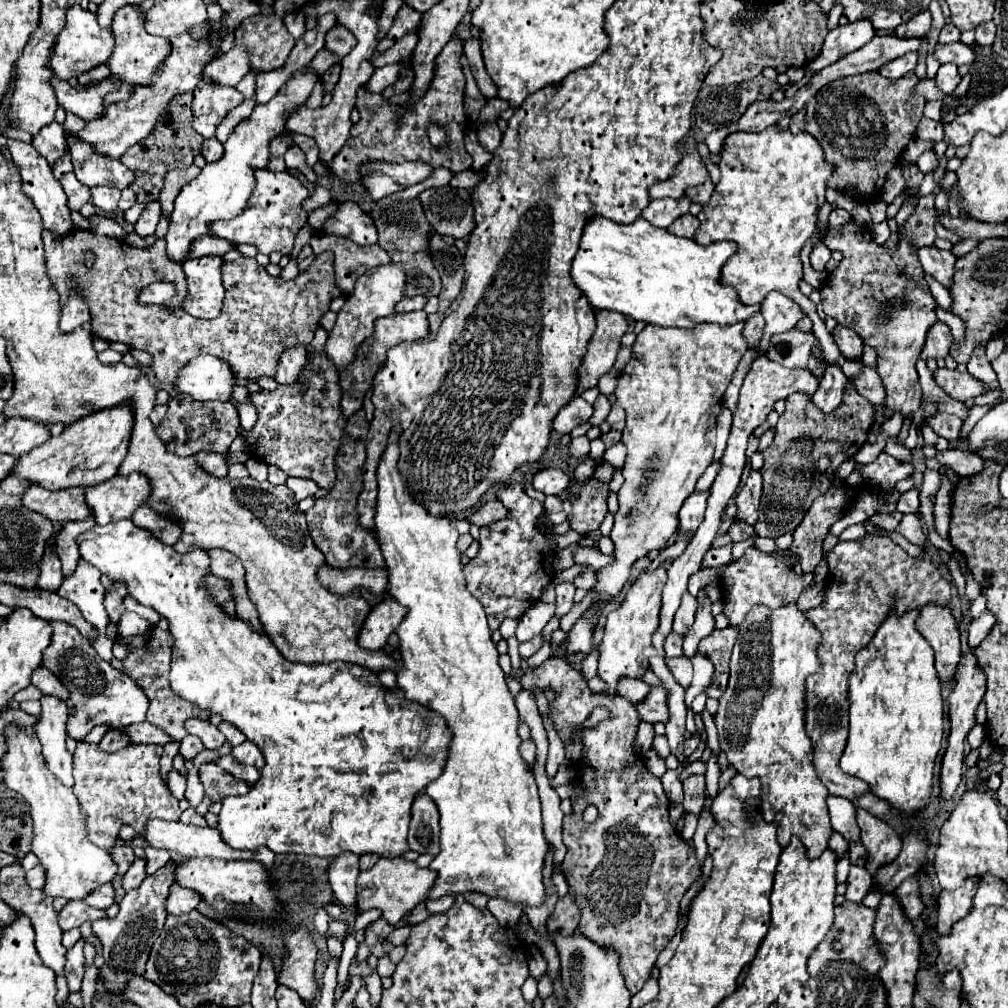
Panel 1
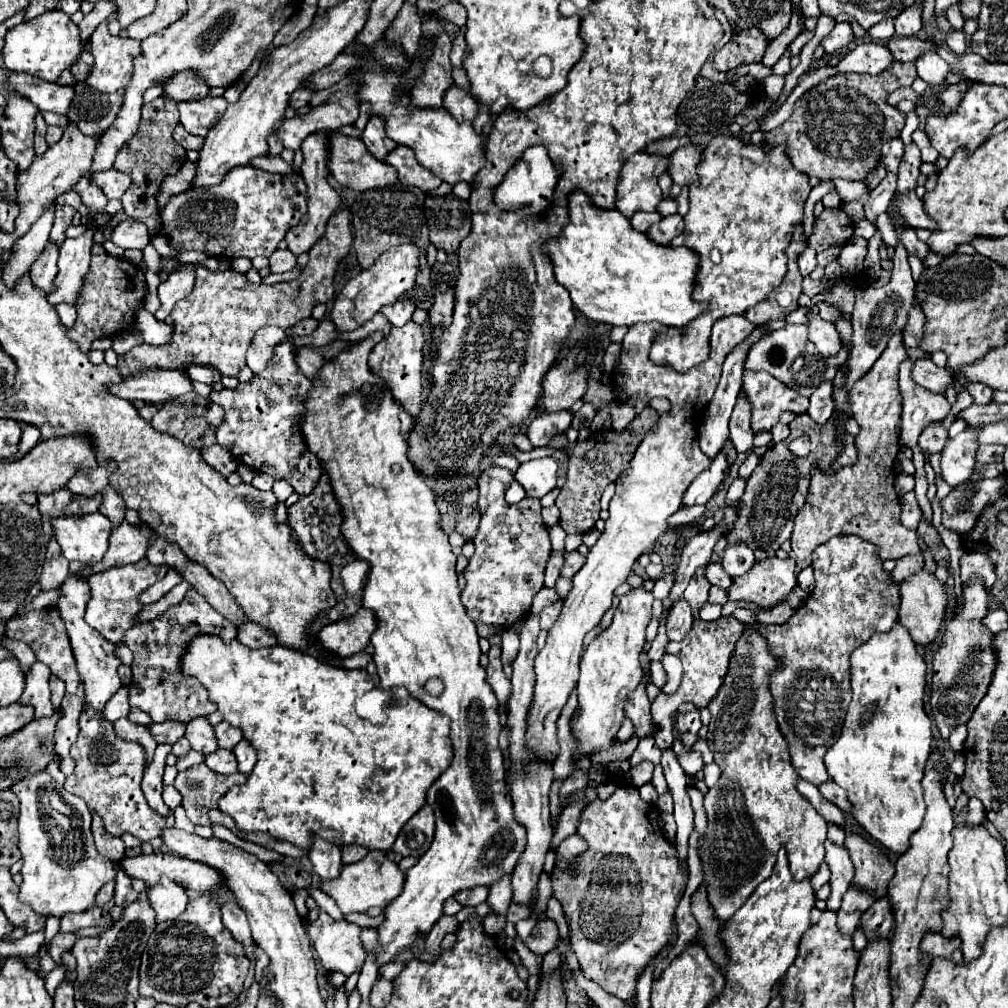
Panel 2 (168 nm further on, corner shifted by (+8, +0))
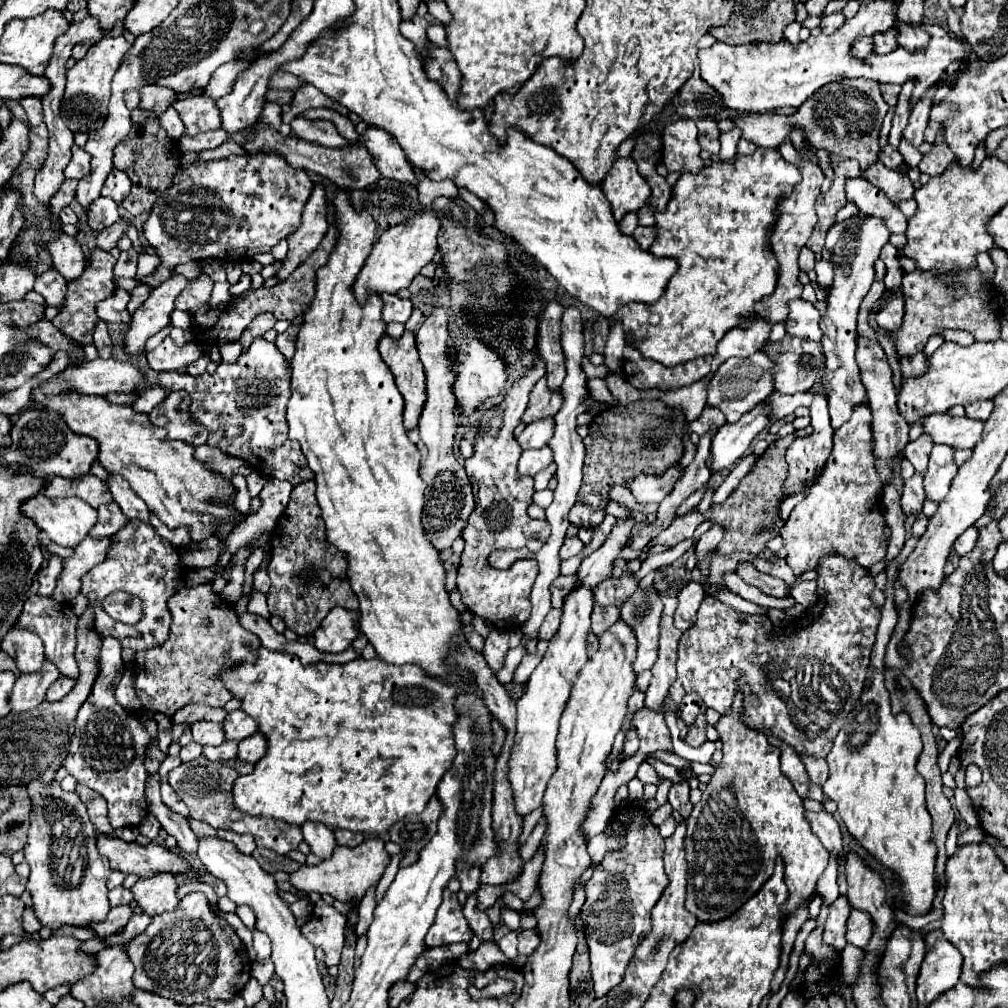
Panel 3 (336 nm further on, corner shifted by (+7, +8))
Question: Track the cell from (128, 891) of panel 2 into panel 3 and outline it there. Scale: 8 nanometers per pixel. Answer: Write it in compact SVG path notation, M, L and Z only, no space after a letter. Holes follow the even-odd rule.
M118 886L118 888L114 888L114 890L110 890L108 892L108 900L110 900L110 904L112 906L120 906L120 904L130 904L132 902L132 892L128 890L128 888L124 888L124 886Z

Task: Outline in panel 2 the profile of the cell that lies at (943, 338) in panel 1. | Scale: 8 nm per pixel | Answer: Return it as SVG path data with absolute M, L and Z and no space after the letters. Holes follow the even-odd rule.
M913 306L913 310L909 310L909 320L905 322L905 326L901 330L905 346L909 346L909 348L919 346L919 342L923 338L923 324L925 324L925 316L923 316L921 308Z

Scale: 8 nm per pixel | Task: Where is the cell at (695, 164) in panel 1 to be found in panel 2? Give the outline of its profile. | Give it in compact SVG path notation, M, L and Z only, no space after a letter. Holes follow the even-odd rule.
M637 152L625 160L625 166L621 170L621 182L617 184L617 210L625 214L625 218L631 218L635 212L655 212L655 206L661 202L661 188L657 184L657 176L667 170L669 158L649 156L645 152Z

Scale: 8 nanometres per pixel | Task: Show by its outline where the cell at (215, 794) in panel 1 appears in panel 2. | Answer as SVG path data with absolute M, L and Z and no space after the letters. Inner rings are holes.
M197 764L197 766L191 766L185 772L179 772L173 786L183 796L181 806L185 808L189 820L193 824L211 826L209 810L217 808L219 798L231 786L243 784L245 780L247 780L247 774L237 772L237 774L231 774L231 776L223 776L223 774L215 774L205 764Z

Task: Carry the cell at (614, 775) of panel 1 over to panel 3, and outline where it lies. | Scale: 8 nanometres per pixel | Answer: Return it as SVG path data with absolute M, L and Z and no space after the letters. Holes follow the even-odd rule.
M620 808L614 810L612 818L624 828L624 846L616 852L608 852L604 860L596 864L594 878L584 884L586 902L580 910L596 998L608 994L622 982L626 966L632 962L636 948L650 932L650 912L668 886L668 876L662 862L664 838L650 822L646 812L642 808Z

